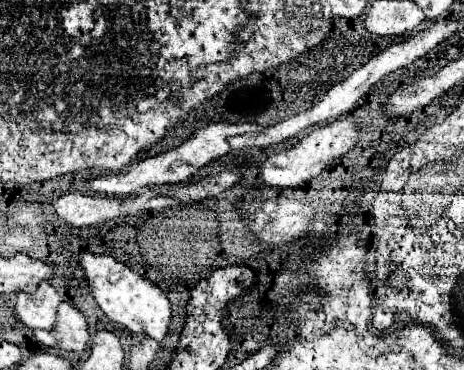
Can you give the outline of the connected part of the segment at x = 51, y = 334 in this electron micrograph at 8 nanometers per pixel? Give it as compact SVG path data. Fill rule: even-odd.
M61 302L61 306L57 308L57 324L53 326L53 330L35 330L33 338L39 346L83 352L89 342L89 330L85 316L69 302Z

